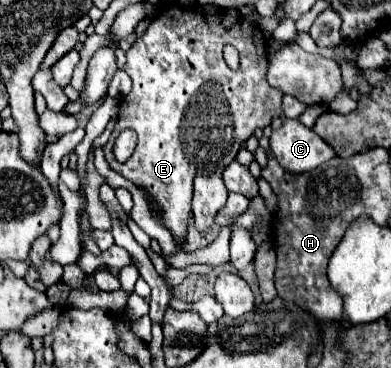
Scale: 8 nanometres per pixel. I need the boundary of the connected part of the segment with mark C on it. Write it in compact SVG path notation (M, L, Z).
M285 117L283 125L273 129L269 145L279 163L295 173L313 171L315 167L337 157L337 151L299 119Z

